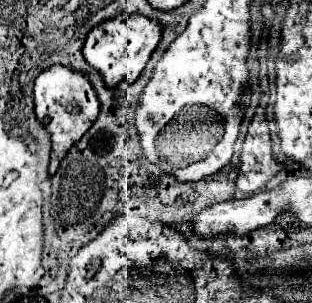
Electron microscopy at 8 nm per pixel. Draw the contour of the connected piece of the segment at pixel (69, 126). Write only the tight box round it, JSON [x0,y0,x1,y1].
[34,66,100,174]

